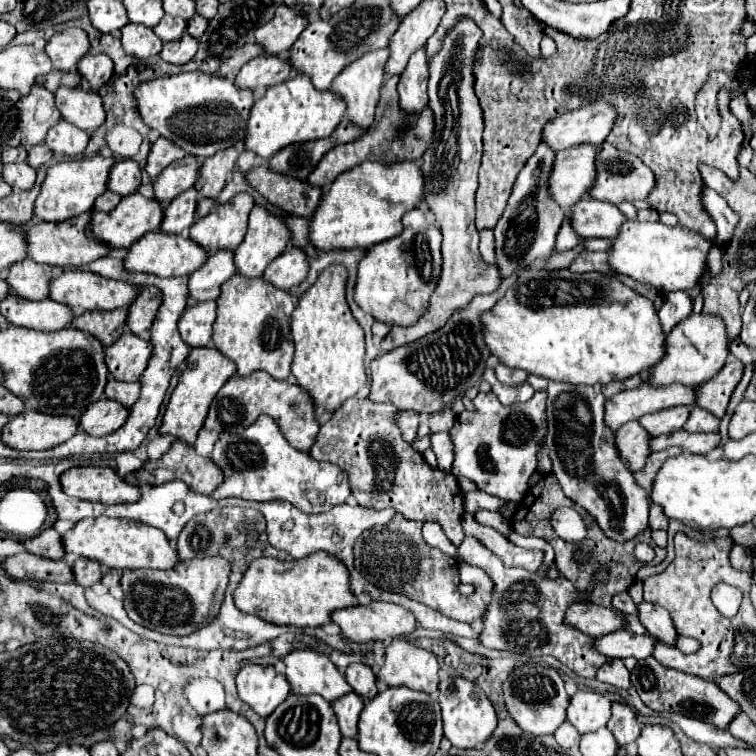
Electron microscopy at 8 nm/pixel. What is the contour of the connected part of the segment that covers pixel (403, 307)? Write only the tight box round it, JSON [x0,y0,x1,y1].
[356,209,442,327]

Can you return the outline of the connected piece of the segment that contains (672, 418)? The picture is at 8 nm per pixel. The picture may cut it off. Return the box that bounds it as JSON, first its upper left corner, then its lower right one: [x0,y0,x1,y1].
[640,407,690,437]

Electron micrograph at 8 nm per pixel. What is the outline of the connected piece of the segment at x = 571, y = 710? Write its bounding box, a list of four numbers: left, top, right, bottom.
[568,691,610,733]

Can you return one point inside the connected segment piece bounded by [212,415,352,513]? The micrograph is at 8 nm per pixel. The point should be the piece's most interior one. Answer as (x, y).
(259, 465)

